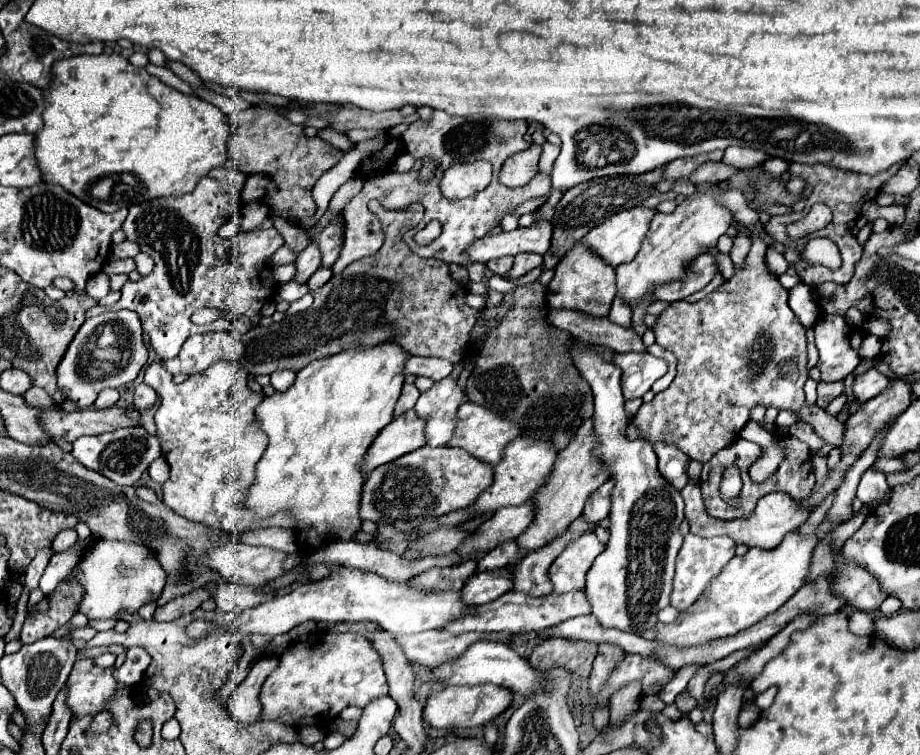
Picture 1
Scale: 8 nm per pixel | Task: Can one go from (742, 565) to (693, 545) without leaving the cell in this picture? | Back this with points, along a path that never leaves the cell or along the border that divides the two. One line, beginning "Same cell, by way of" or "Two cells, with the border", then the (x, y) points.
Two cells, with the border (694, 605), (707, 590), (710, 582), (714, 578), (719, 577), (722, 570), (728, 565), (728, 562), (731, 562), (732, 558), (737, 556)

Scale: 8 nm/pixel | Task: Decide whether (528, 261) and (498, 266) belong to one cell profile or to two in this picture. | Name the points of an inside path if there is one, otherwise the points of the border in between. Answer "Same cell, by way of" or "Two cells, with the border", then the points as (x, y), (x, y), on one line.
Two cells, with the border (503, 276), (506, 275), (506, 272), (509, 272), (512, 269), (515, 257)

